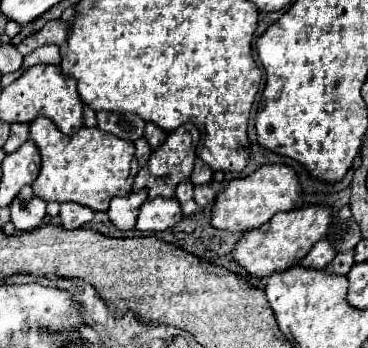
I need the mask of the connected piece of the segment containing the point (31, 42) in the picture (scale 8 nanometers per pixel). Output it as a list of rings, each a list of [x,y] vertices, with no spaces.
[[[52,20],[52,22],[48,22],[42,30],[38,30],[38,32],[34,32],[32,36],[28,36],[28,38],[24,38],[22,42],[20,42],[20,46],[16,46],[18,48],[18,52],[20,54],[30,54],[34,48],[40,48],[40,46],[44,46],[44,44],[64,44],[66,42],[66,38],[68,38],[68,32],[70,32],[70,24],[68,22],[64,22],[64,20]]]

